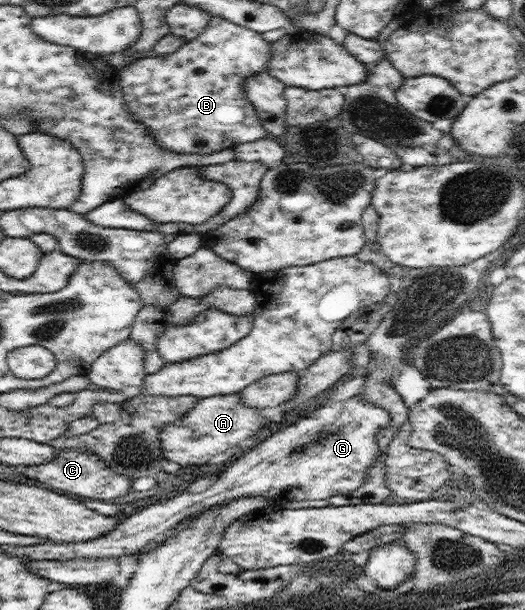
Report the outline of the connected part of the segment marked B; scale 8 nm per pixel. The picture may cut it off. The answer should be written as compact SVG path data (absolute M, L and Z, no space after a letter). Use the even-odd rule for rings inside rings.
M212 16L204 31L170 55L148 55L120 70L120 87L131 114L142 122L161 148L179 154L211 154L234 145L270 137L254 106L246 99L243 85L251 75L267 71L271 44L261 33L220 16Z

